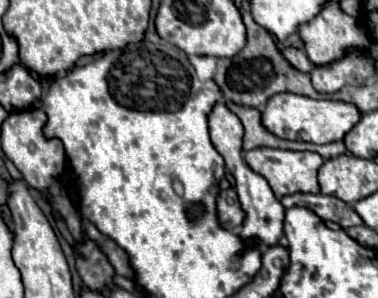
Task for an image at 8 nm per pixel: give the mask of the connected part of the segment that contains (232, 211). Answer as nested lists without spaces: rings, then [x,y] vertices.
[[[235,188],[221,190],[221,194],[219,194],[219,220],[223,222],[223,226],[227,230],[233,230],[233,232],[239,232],[243,228],[245,212],[239,204]]]

